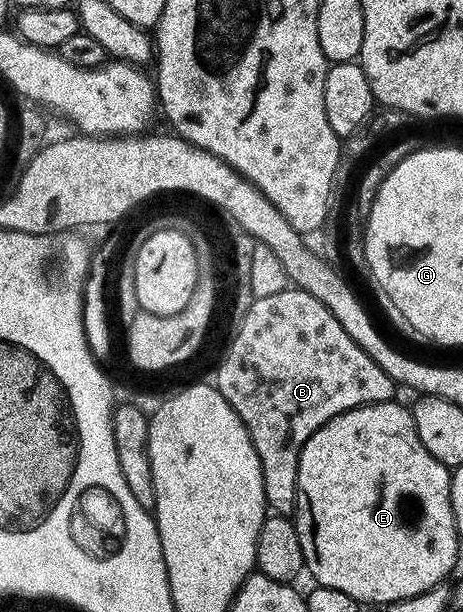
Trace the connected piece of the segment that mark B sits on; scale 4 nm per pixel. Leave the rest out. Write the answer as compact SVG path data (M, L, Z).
M286 289L283 293L275 293L271 297L254 299L241 323L235 327L233 332L235 332L233 340L230 341L229 348L226 349L225 356L222 357L221 364L217 367L215 386L221 396L229 402L231 409L235 409L235 413L241 418L251 437L253 448L261 462L268 510L278 516L289 517L297 510L297 478L299 477L299 457L303 445L320 427L327 425L327 421L339 417L344 411L350 411L356 407L366 407L368 403L390 402L394 398L395 384L391 377L387 377L387 373L383 373L383 369L379 369L379 365L375 365L375 361L371 361L371 357L367 357L367 353L363 353L363 349L359 349L359 345L355 345L355 341L351 341L351 337L347 337L347 333L343 333L343 325L339 325L339 321L335 321L333 314L318 299L311 297L311 293L300 289Z

